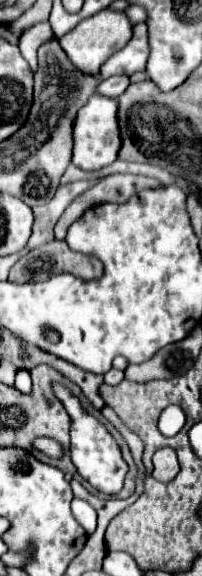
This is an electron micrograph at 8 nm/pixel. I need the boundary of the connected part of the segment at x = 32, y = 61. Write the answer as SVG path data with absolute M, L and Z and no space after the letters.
M48 21L38 23L38 25L34 25L34 27L30 27L30 29L26 29L26 31L22 33L22 37L20 37L20 45L18 45L18 47L20 47L24 59L28 61L32 73L38 71L36 49L38 49L40 45L52 41L52 39L56 39L56 35L50 31L50 23L48 23Z

